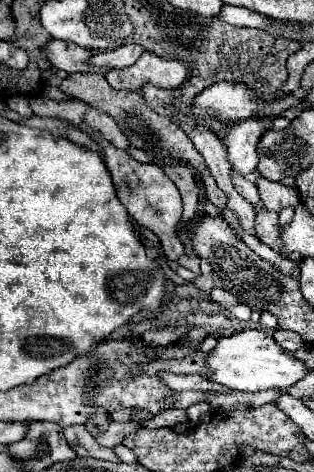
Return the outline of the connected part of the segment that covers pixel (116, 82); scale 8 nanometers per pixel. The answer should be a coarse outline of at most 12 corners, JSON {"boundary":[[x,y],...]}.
{"boundary":[[143,53],[125,69],[105,73],[113,89],[139,93],[145,85],[175,89],[187,63]]}

